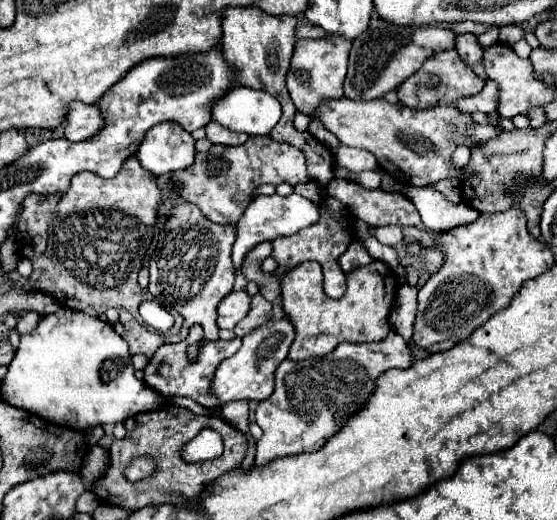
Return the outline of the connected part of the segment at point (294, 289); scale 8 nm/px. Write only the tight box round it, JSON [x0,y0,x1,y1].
[282,261,398,361]

